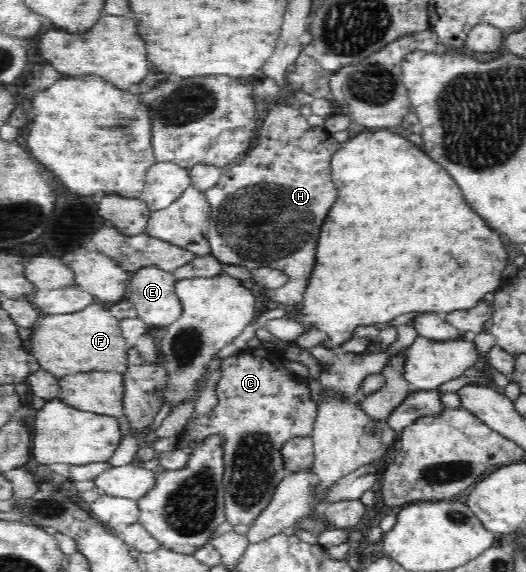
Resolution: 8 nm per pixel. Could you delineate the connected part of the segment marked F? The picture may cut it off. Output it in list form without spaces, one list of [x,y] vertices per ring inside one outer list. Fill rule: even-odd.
[[[95,302],[77,310],[77,313],[65,315],[41,313],[39,325],[34,327],[35,331],[30,335],[30,354],[35,357],[42,370],[53,374],[56,378],[89,370],[121,374],[126,368],[127,342],[122,336],[119,322],[120,319],[117,319],[107,308]],[[65,343],[67,343],[67,353],[63,353]]]

